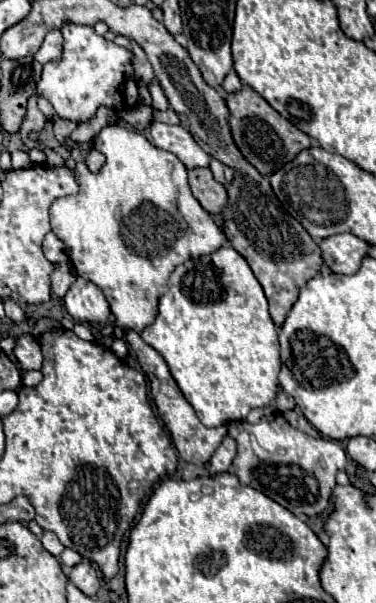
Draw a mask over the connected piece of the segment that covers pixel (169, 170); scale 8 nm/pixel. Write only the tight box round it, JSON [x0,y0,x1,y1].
[50,124,226,332]

